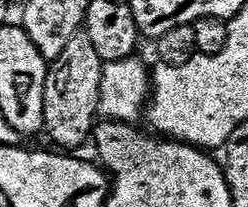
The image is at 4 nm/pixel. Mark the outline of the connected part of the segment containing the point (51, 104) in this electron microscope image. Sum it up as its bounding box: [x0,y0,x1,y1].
[43,31,102,151]

